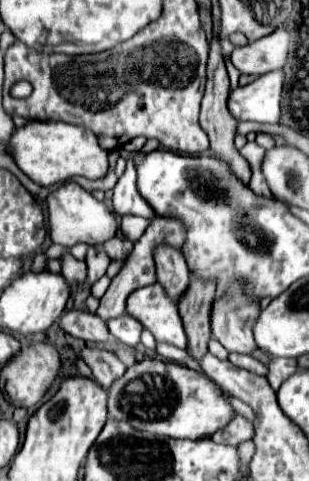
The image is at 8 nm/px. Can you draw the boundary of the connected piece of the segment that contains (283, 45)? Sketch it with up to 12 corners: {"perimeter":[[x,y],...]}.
{"perimeter":[[283,27],[235,49],[241,73],[259,77],[281,69],[289,53]]}

